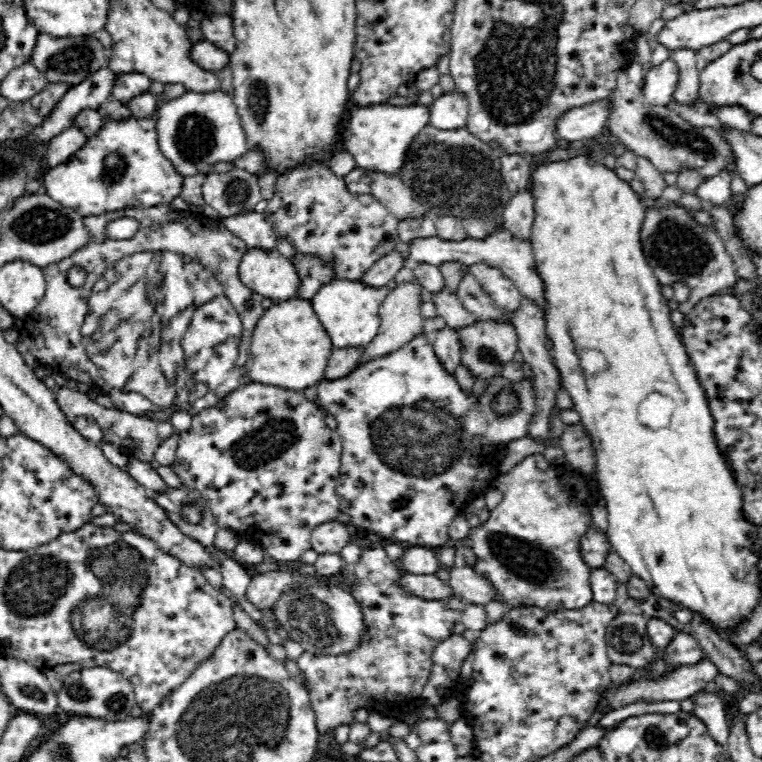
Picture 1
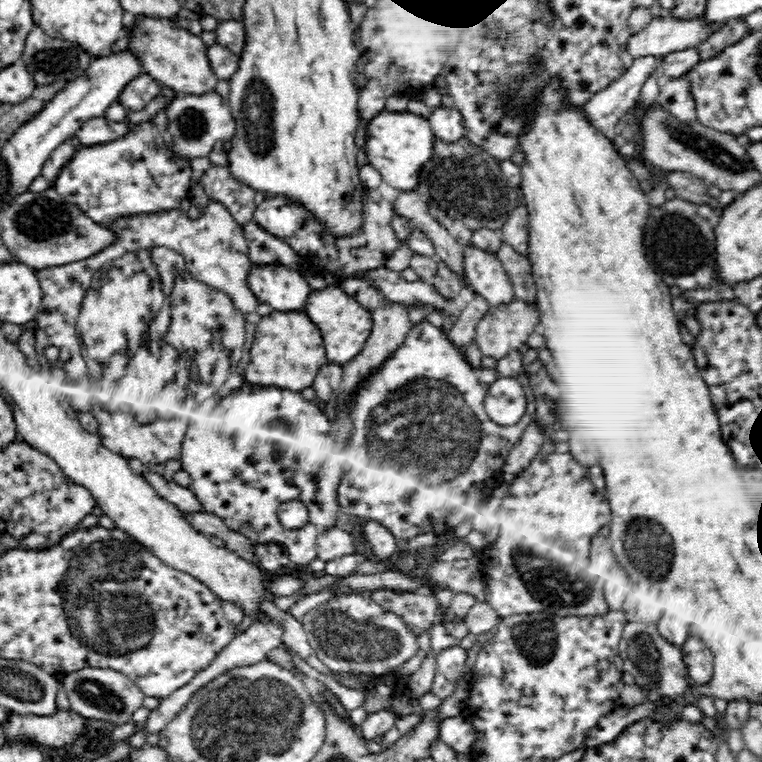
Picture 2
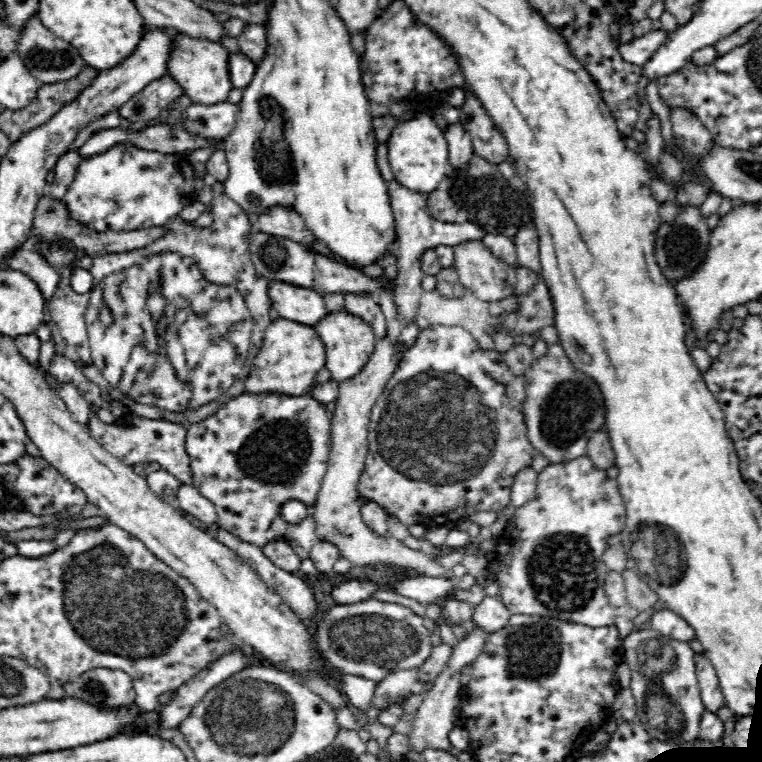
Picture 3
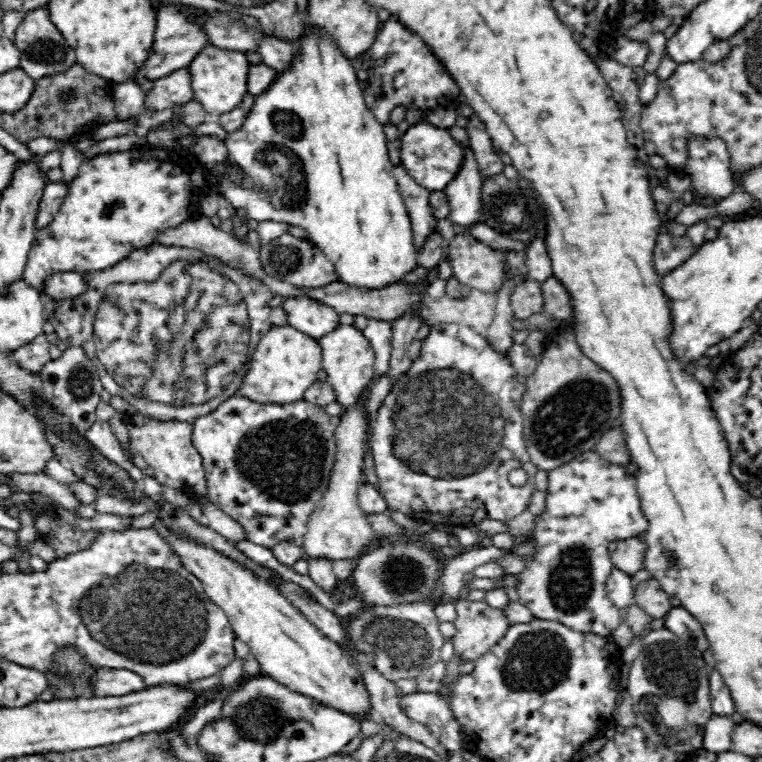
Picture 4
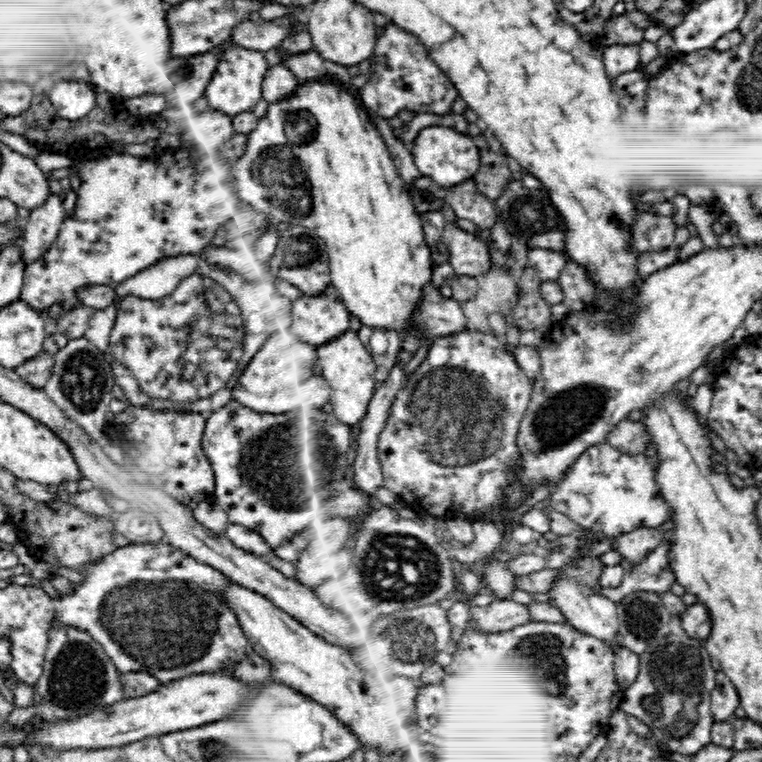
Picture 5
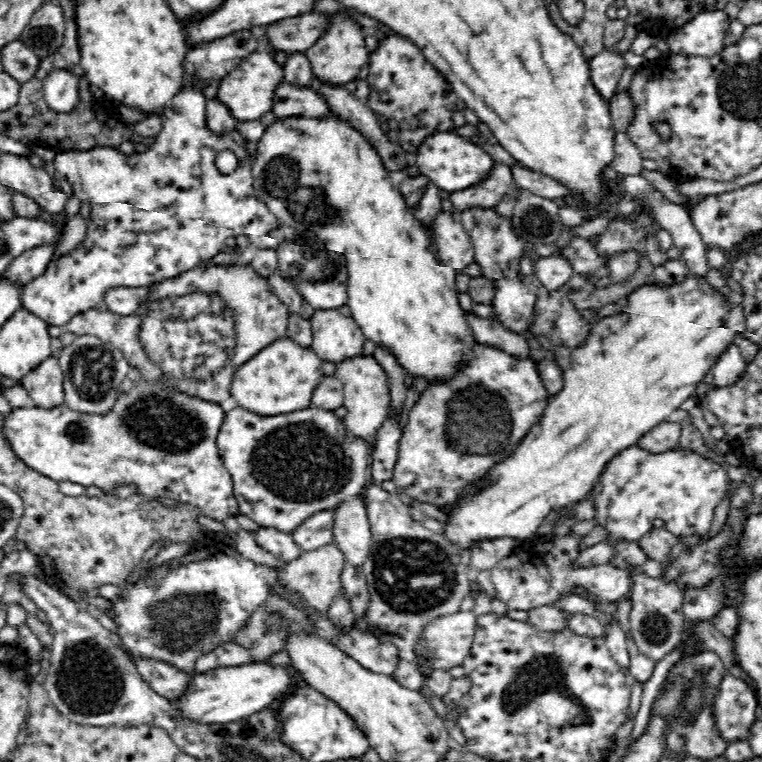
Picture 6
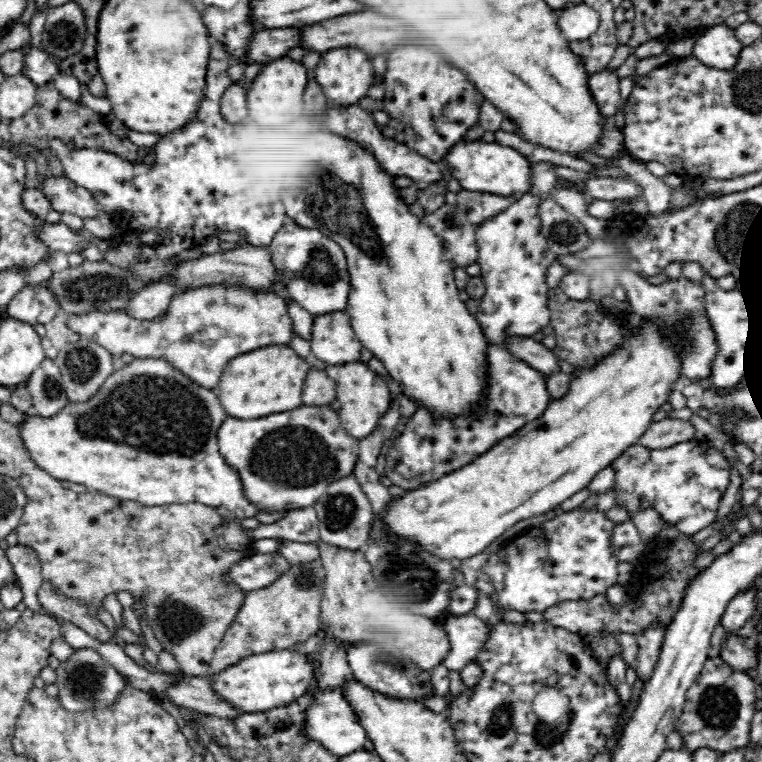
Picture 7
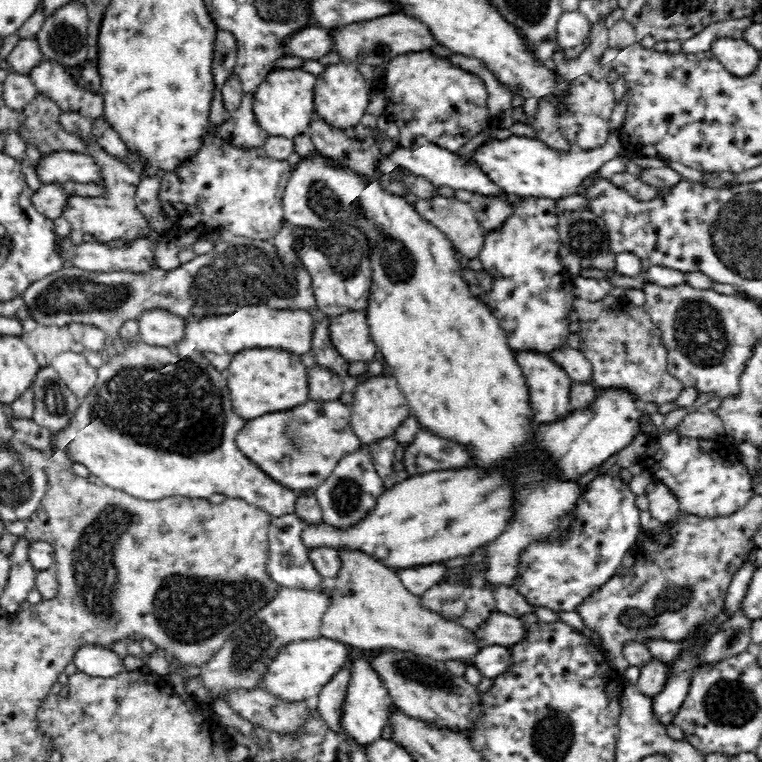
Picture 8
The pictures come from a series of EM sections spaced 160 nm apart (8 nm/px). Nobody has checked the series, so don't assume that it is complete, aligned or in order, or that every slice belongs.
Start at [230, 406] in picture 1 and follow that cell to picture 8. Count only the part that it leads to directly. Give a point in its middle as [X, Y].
[299, 448]

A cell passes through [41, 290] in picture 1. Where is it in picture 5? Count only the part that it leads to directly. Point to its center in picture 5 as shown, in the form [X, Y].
[17, 332]

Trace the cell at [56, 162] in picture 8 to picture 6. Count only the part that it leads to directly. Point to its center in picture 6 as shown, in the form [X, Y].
[151, 219]

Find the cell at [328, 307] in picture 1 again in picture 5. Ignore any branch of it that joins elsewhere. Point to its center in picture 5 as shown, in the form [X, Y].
[349, 367]

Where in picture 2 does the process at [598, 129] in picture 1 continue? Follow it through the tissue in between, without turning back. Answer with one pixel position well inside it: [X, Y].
[603, 112]

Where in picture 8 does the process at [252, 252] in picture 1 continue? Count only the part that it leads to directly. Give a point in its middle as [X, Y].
[350, 333]

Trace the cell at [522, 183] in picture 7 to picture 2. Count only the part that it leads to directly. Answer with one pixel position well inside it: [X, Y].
[397, 144]

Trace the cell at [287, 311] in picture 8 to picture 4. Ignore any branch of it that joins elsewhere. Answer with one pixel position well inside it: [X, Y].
[176, 296]

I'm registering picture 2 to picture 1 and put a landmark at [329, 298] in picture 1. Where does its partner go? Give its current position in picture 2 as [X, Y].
[325, 297]

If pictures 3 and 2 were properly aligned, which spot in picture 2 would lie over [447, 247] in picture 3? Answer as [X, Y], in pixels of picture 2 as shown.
[443, 246]

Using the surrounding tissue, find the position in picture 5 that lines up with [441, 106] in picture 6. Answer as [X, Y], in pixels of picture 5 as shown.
[448, 104]

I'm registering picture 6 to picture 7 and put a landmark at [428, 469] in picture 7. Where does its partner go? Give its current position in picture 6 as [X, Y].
[437, 471]

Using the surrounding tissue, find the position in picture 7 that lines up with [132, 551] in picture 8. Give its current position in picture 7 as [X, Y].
[125, 556]

